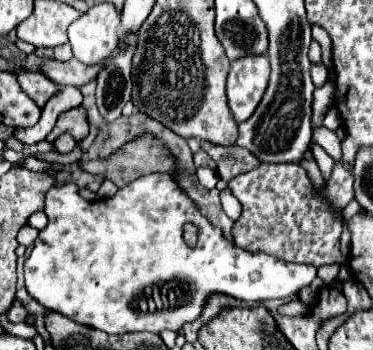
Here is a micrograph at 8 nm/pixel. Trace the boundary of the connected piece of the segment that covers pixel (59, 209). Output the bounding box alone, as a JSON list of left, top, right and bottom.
[25,174,317,334]

